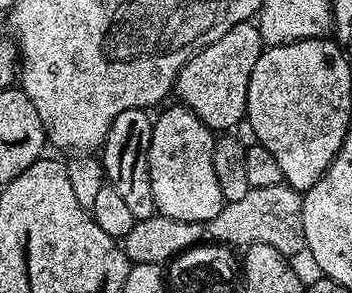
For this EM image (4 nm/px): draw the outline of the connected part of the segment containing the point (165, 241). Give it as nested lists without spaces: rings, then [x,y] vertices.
[[[284,183],[275,187],[249,188],[243,199],[225,201],[219,215],[215,215],[215,219],[204,224],[200,221],[180,221],[160,215],[134,221],[131,231],[127,231],[127,235],[123,238],[123,248],[130,262],[139,265],[165,263],[184,254],[188,245],[196,247],[202,244],[206,240],[206,229],[209,232],[210,242],[220,243],[225,247],[230,247],[229,245],[248,247],[255,243],[267,243],[267,247],[275,247],[275,251],[291,258],[295,255],[295,251],[305,248],[301,199],[302,194],[298,190]]]

